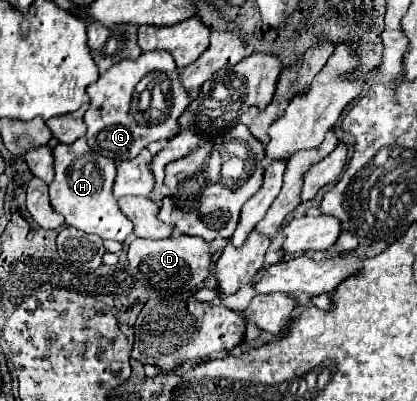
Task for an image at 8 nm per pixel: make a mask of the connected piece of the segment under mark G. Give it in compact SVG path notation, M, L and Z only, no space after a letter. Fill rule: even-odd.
M147 51L141 53L139 59L125 59L109 67L91 87L87 87L87 95L91 97L89 109L85 113L85 125L87 125L87 143L97 155L105 155L109 159L131 159L135 157L143 147L147 147L151 141L169 139L177 135L179 125L177 117L185 111L189 105L189 95L179 83L179 73L173 57L167 51ZM147 73L163 73L167 77L167 89L165 89L165 101L167 101L167 115L161 123L155 125L141 125L135 121L135 117L129 113L129 105L135 93L137 81L141 81Z

